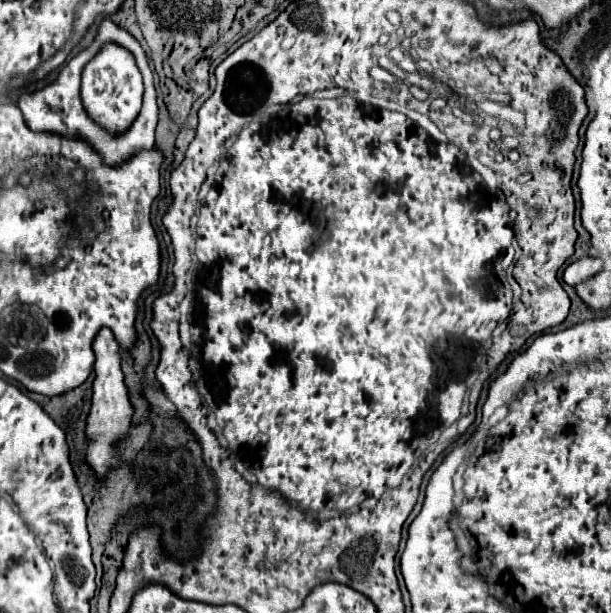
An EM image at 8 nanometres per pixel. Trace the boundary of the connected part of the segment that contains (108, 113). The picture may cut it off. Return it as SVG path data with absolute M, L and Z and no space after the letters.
M104 44L84 68L82 100L88 114L96 122L102 122L108 130L126 130L126 126L130 126L130 122L138 116L142 104L142 74L134 62L134 56L118 44Z

